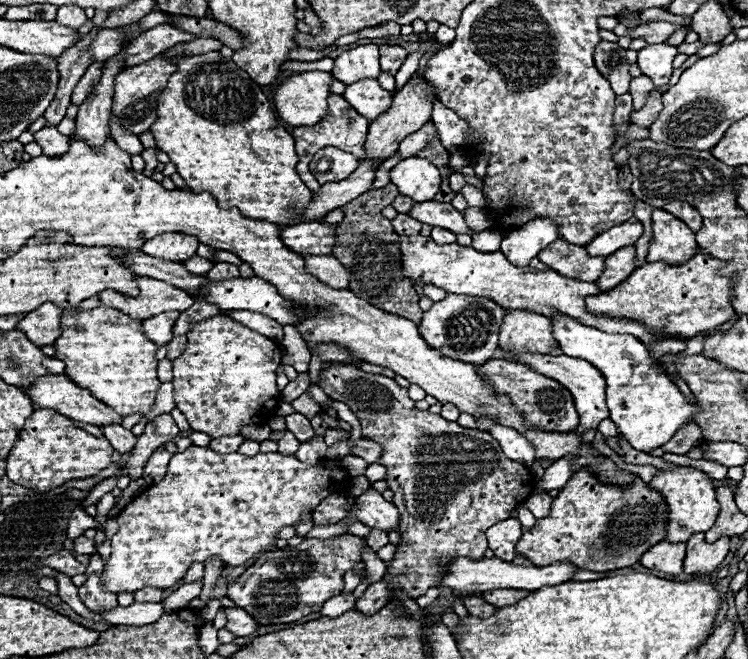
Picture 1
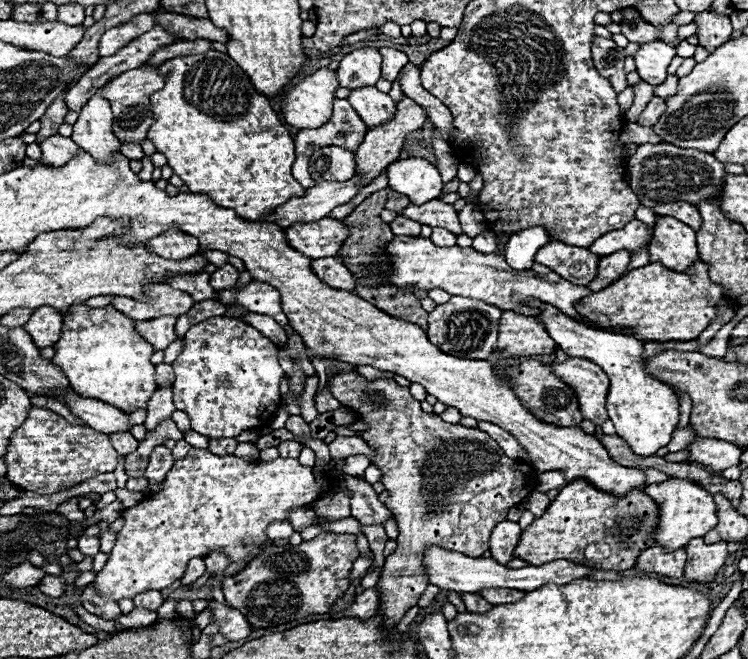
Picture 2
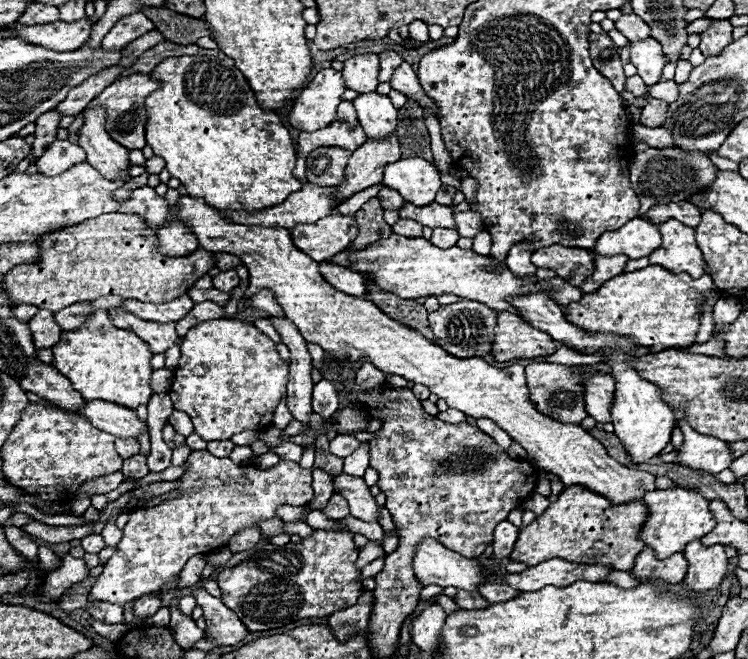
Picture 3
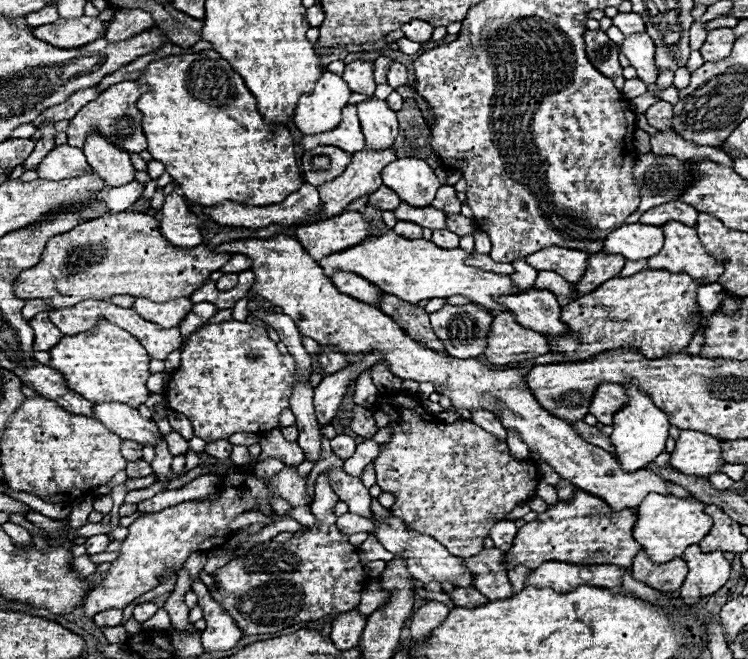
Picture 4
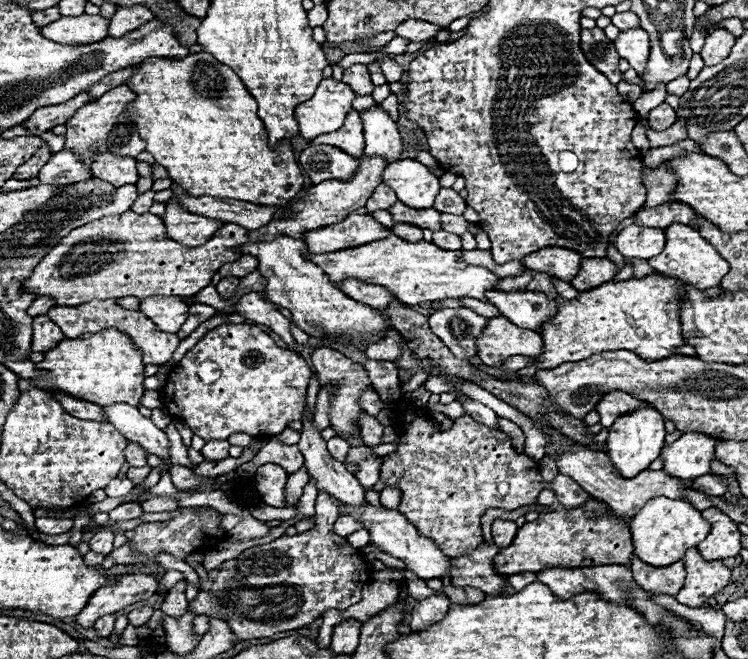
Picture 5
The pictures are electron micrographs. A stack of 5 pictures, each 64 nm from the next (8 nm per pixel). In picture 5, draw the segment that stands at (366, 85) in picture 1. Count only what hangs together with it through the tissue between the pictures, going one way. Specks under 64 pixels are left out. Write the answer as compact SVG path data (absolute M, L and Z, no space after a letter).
M376 104L374 108L360 112L360 118L364 122L366 138L364 156L386 156L390 162L398 160L402 152L402 140L390 114L380 104Z

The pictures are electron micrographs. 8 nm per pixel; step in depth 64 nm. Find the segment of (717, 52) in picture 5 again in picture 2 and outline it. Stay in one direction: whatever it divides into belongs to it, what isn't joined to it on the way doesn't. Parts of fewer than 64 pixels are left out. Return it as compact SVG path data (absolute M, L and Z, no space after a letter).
M704 10L704 12L696 14L694 24L698 28L696 36L698 36L700 44L704 48L708 48L710 52L716 50L718 44L724 44L726 40L730 40L732 26L730 26L728 16L720 16L714 10Z

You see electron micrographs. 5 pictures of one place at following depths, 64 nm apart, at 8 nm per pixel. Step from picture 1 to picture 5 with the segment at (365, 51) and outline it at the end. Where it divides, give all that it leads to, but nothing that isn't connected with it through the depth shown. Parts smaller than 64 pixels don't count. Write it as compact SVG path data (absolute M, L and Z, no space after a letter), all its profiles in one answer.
M352 64L350 68L344 70L342 80L346 80L346 84L350 84L354 88L354 92L360 96L368 96L374 90L374 84L370 80L370 72L368 72L366 64Z

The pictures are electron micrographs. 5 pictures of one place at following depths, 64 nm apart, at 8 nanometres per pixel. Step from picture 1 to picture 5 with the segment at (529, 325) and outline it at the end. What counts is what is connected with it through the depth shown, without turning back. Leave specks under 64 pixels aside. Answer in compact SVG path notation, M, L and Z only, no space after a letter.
M496 316L478 338L478 356L486 366L502 366L510 356L540 356L542 346L538 332L518 328L506 316Z

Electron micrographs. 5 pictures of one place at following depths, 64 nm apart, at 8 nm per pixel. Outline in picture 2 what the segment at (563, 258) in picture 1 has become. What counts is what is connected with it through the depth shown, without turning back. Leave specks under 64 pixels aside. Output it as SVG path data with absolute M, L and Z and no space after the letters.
M550 242L546 248L538 250L534 260L548 266L552 272L558 272L574 284L590 284L598 274L600 256L594 256L586 248L570 248L562 242Z

